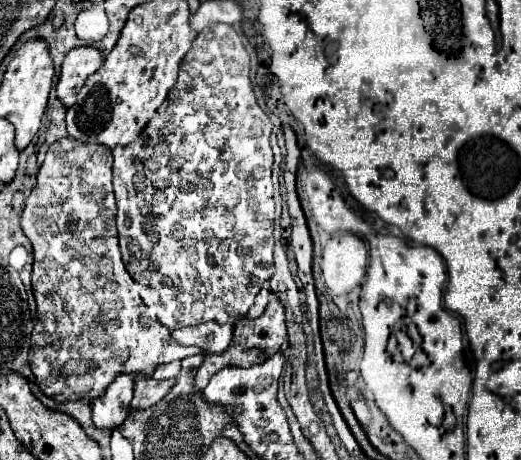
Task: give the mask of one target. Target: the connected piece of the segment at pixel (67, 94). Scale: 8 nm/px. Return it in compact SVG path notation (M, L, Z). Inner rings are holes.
M77 47L65 55L57 83L57 99L65 105L65 109L73 107L79 89L87 77L101 67L101 63L103 57L95 47Z

